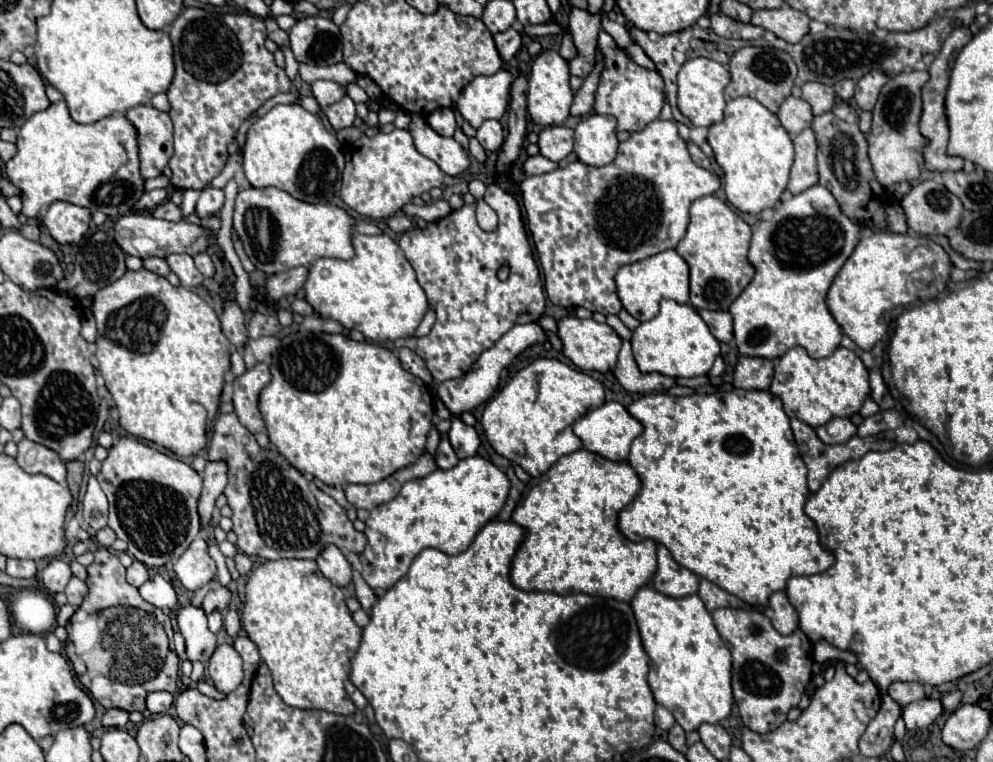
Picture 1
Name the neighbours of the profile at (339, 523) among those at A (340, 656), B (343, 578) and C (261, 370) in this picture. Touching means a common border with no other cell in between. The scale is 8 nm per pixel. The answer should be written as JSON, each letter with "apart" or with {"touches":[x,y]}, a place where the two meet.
{"A":{"touches":[288,557]},"B":{"touches":[336,546]},"C":{"touches":[242,423]}}

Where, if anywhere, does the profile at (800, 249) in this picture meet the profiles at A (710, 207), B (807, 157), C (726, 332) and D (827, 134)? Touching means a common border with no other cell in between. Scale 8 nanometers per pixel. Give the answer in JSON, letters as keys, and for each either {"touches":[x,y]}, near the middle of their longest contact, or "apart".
{"A":{"touches":[750,264]},"B":{"touches":[805,188]},"C":{"touches":[733,325]},"D":{"touches":[838,203]}}

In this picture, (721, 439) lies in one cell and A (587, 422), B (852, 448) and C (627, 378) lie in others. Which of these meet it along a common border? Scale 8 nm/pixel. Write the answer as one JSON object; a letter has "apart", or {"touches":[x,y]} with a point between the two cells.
{"A":{"touches":[639,434]},"B":{"touches":[800,456]},"C":{"touches":[650,392]}}

